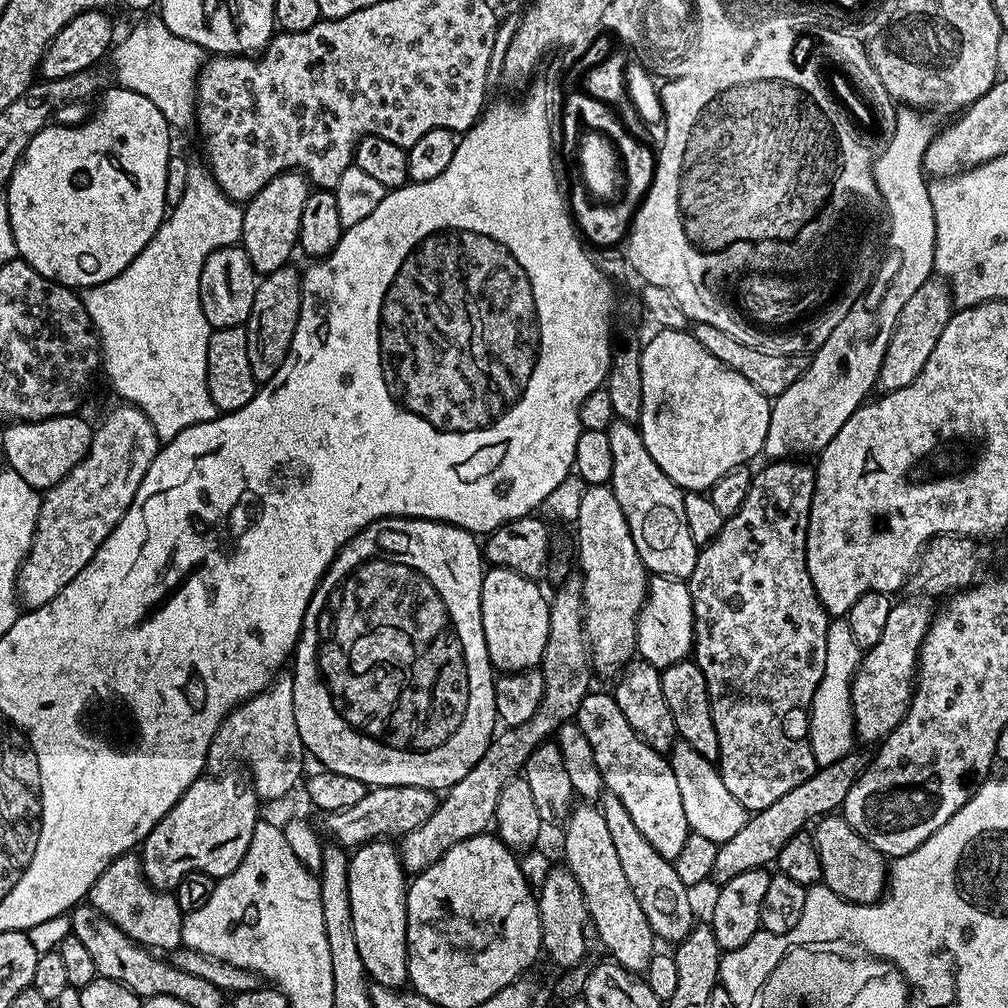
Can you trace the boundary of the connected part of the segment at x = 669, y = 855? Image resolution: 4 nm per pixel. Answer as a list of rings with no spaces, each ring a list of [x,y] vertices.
[[[589,691],[588,696],[582,698],[574,722],[590,741],[590,750],[594,750],[594,762],[598,762],[605,789],[613,791],[622,800],[646,842],[650,842],[662,858],[675,862],[689,831],[671,763],[634,734],[634,726],[630,726],[622,710],[618,710],[615,695],[596,691]]]

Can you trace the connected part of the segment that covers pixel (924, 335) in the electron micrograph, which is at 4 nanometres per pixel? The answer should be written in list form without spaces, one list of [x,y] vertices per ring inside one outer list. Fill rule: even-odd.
[[[930,278],[910,294],[906,306],[898,314],[896,324],[890,334],[890,342],[886,346],[886,354],[882,358],[880,373],[876,379],[876,388],[881,393],[902,390],[902,386],[910,386],[918,374],[922,374],[922,366],[930,359],[934,346],[938,346],[938,338],[942,338],[942,330],[946,330],[948,320],[954,311],[954,301],[947,284],[939,278]]]

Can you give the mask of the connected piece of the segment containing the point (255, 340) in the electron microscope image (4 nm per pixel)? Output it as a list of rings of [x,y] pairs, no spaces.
[[[285,266],[267,273],[257,283],[254,306],[248,315],[246,325],[246,351],[250,358],[250,370],[257,383],[267,383],[286,362],[286,354],[292,345],[294,330],[298,326],[300,313],[300,277],[292,266]]]

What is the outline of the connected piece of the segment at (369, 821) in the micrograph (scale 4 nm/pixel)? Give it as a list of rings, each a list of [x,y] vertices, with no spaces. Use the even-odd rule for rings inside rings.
[[[382,786],[381,788],[369,787],[368,793],[362,798],[362,802],[357,802],[355,806],[350,806],[350,810],[341,812],[325,812],[323,831],[329,832],[331,839],[339,847],[345,850],[355,849],[357,846],[366,844],[370,840],[382,840],[385,838],[399,838],[410,834],[417,826],[422,826],[430,814],[434,814],[438,803],[438,796],[433,789],[423,788],[422,786]]]

